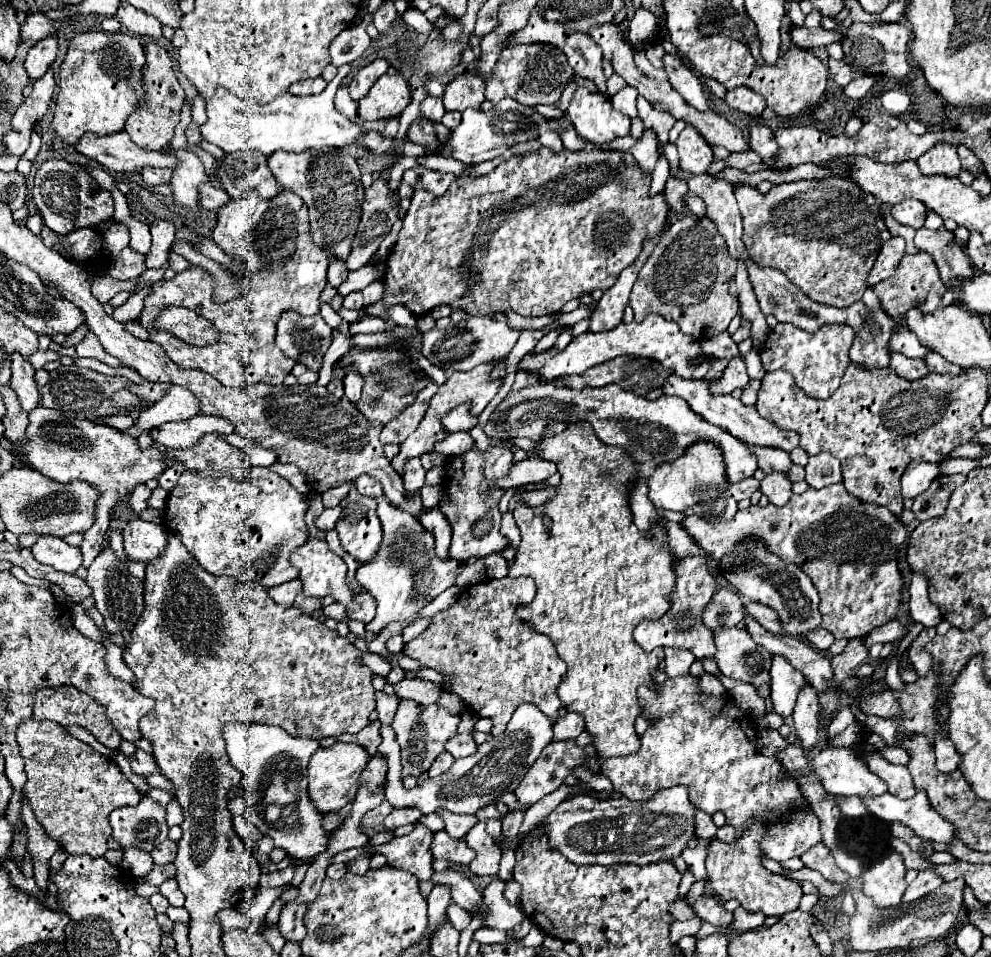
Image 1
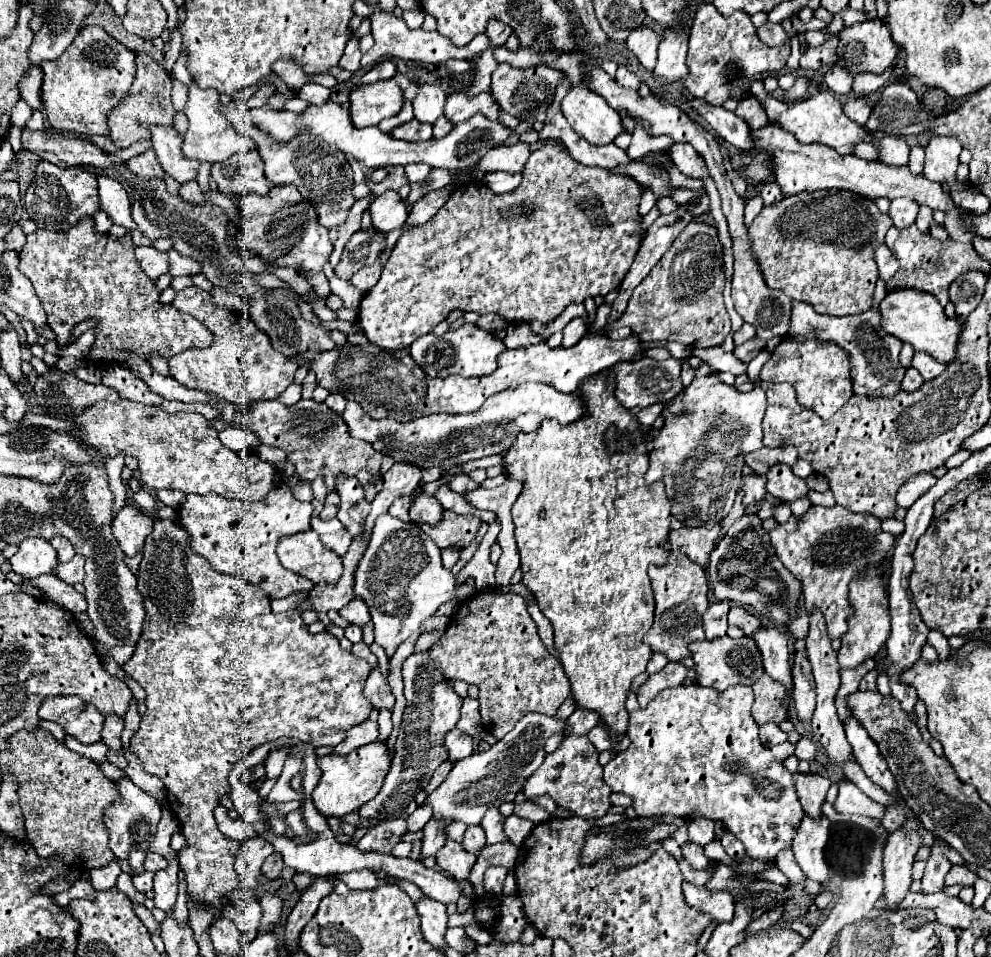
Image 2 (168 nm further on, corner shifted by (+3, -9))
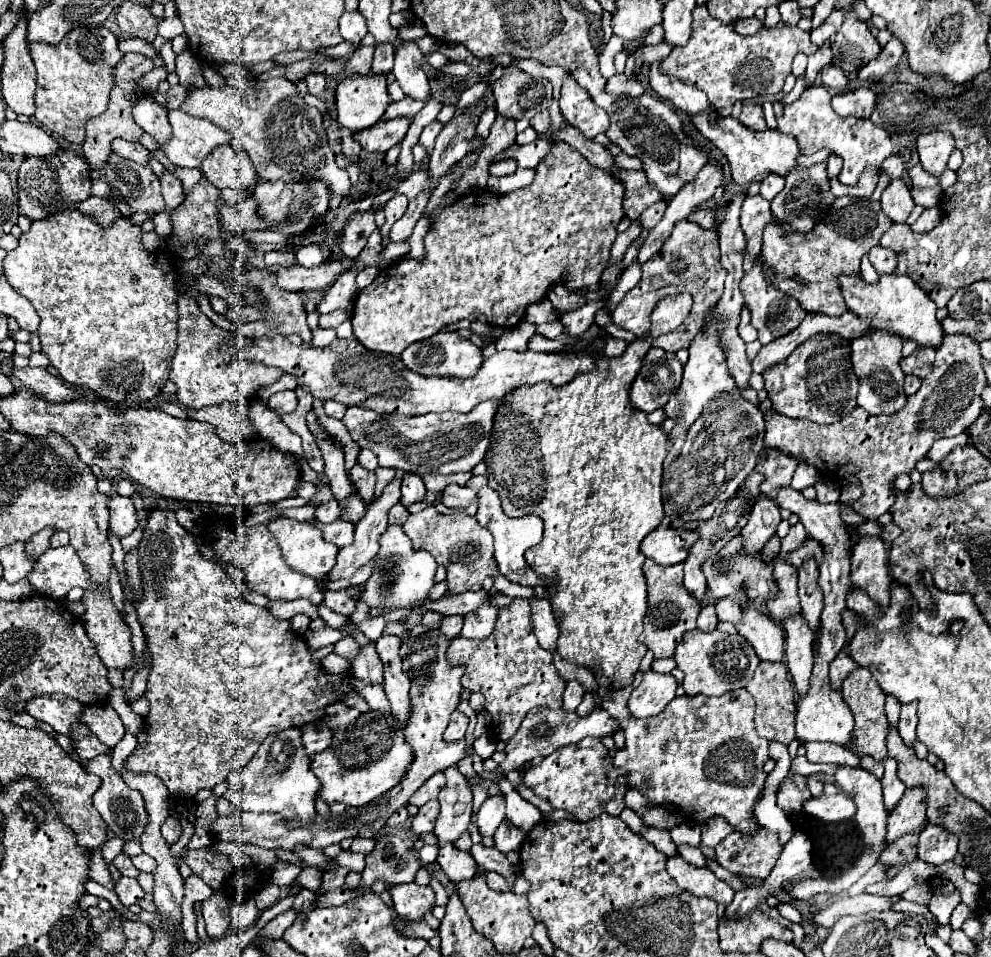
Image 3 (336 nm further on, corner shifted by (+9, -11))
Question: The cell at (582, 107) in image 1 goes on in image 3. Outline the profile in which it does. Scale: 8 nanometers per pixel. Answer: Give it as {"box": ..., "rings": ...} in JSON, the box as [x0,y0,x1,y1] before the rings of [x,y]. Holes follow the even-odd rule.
{"box":[560,76,610,138],"rings":[[[568,76],[562,84],[562,96],[560,96],[560,110],[564,118],[576,126],[584,136],[594,138],[600,132],[608,130],[610,118],[608,114],[594,104],[594,100],[588,96],[584,88],[578,86],[578,82]]]}

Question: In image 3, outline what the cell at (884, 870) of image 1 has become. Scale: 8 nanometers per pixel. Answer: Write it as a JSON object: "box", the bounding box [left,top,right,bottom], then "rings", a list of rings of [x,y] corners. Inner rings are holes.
{"box":[888,786,926,844],"rings":[[[912,786],[906,788],[900,804],[888,816],[888,844],[896,842],[906,832],[914,832],[926,822],[926,808],[924,808],[924,788]]]}

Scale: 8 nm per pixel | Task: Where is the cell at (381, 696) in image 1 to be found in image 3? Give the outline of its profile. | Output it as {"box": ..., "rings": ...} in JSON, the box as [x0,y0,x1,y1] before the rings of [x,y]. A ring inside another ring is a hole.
{"box":[352,642,382,684],"rings":[[[374,642],[360,646],[358,654],[352,658],[352,674],[364,682],[382,684],[382,664],[374,650]]]}

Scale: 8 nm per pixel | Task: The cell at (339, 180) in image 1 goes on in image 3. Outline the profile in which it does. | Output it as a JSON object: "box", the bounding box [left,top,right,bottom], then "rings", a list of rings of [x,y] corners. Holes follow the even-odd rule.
{"box":[180,78,350,194],"rings":[[[284,78],[246,82],[242,88],[232,86],[204,86],[188,90],[180,110],[198,118],[206,118],[212,124],[224,128],[232,136],[232,144],[240,152],[248,154],[256,166],[260,180],[274,182],[278,178],[296,182],[302,178],[318,178],[330,184],[332,194],[348,194],[350,180],[346,170],[336,166],[334,152],[326,140],[322,116],[318,108],[308,106],[302,96],[296,94],[296,84]]]}

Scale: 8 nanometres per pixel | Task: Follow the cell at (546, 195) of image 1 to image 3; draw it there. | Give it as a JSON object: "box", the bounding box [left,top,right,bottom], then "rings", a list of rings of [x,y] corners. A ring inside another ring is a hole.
{"box":[352,142,624,354],"rings":[[[554,142],[550,154],[538,164],[536,168],[536,178],[530,186],[526,188],[520,188],[520,190],[514,190],[514,192],[508,192],[508,194],[494,194],[490,190],[478,190],[478,192],[472,192],[472,194],[466,194],[462,198],[458,198],[452,206],[448,206],[434,222],[432,222],[432,228],[428,232],[428,236],[424,238],[424,244],[426,244],[426,258],[424,262],[416,262],[410,254],[406,254],[398,264],[382,270],[376,280],[366,286],[364,290],[360,290],[358,298],[356,298],[356,304],[354,304],[354,310],[352,310],[352,326],[354,326],[354,336],[368,348],[368,350],[374,350],[374,352],[384,352],[384,354],[402,354],[402,350],[406,346],[410,346],[412,342],[420,342],[420,340],[426,340],[430,338],[432,334],[440,332],[444,326],[452,324],[452,322],[458,322],[458,320],[486,320],[488,324],[492,326],[502,326],[502,328],[510,328],[510,326],[516,326],[524,320],[524,314],[526,314],[526,306],[536,302],[536,300],[542,300],[546,296],[546,292],[556,286],[556,284],[564,284],[568,290],[580,290],[580,288],[588,288],[588,290],[598,290],[600,288],[600,276],[604,272],[604,268],[608,266],[608,260],[610,260],[610,248],[612,248],[612,242],[616,240],[616,226],[618,222],[624,218],[624,210],[622,210],[622,196],[624,196],[624,186],[610,174],[606,172],[600,172],[600,168],[592,168],[592,164],[588,164],[588,160],[584,160],[584,156],[580,156],[580,152],[576,152],[574,148],[570,148],[568,144],[564,142]]]}

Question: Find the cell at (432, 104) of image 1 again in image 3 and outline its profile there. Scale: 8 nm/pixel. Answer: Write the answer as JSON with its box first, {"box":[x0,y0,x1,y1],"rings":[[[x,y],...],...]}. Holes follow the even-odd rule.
{"box":[392,42,430,102],"rings":[[[404,42],[404,48],[396,50],[396,60],[392,74],[396,76],[396,82],[402,86],[404,94],[412,96],[414,100],[426,102],[430,98],[430,84],[422,70],[422,58],[424,54],[420,48],[416,48],[416,42]]]}

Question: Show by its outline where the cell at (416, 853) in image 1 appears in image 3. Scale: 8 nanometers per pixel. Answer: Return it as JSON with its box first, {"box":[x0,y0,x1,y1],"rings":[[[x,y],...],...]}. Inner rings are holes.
{"box":[434,766,472,846],"rings":[[[458,766],[446,768],[444,776],[446,776],[446,786],[438,796],[440,814],[434,828],[440,846],[456,842],[458,836],[468,830],[472,816],[472,790],[466,776],[458,770]]]}

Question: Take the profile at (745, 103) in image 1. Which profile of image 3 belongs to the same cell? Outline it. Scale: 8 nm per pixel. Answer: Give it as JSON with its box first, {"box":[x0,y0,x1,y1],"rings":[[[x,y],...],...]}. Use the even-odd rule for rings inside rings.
{"box":[740,104,766,130],"rings":[[[744,104],[742,106],[742,114],[740,114],[740,122],[752,130],[764,130],[766,128],[766,120],[764,120],[764,110],[760,104]]]}

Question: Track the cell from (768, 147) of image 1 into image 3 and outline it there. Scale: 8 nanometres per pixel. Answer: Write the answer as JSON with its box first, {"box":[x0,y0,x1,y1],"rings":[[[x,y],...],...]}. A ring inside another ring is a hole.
{"box":[650,60,712,114],"rings":[[[660,60],[650,66],[650,88],[662,98],[674,104],[678,110],[686,114],[698,114],[702,110],[712,110],[708,104],[708,98],[704,92],[692,88],[690,84],[684,84],[676,80],[674,76],[666,76],[660,72]]]}

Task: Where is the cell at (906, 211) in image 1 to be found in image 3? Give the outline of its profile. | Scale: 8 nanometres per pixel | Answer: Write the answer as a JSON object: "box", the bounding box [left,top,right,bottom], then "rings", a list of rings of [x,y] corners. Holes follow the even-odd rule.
{"box":[882,180,914,224],"rings":[[[892,180],[888,188],[882,192],[882,210],[896,224],[904,224],[910,212],[914,210],[914,200],[910,196],[910,188],[904,180]]]}

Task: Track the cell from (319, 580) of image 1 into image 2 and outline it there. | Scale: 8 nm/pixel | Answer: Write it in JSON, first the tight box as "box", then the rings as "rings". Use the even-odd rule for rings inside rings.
{"box":[276,530,342,586],"rings":[[[312,530],[284,536],[278,542],[276,552],[284,568],[308,578],[314,584],[326,582],[332,586],[342,574],[342,560],[338,554],[326,548]]]}

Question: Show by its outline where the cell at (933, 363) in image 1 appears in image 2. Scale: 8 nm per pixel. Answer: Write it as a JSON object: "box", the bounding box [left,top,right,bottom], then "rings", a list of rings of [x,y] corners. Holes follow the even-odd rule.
{"box":[912,352,946,380],"rings":[[[916,352],[912,358],[912,366],[922,374],[924,380],[934,380],[936,376],[940,376],[946,368],[946,364],[936,362],[932,356],[924,354],[924,352]]]}

